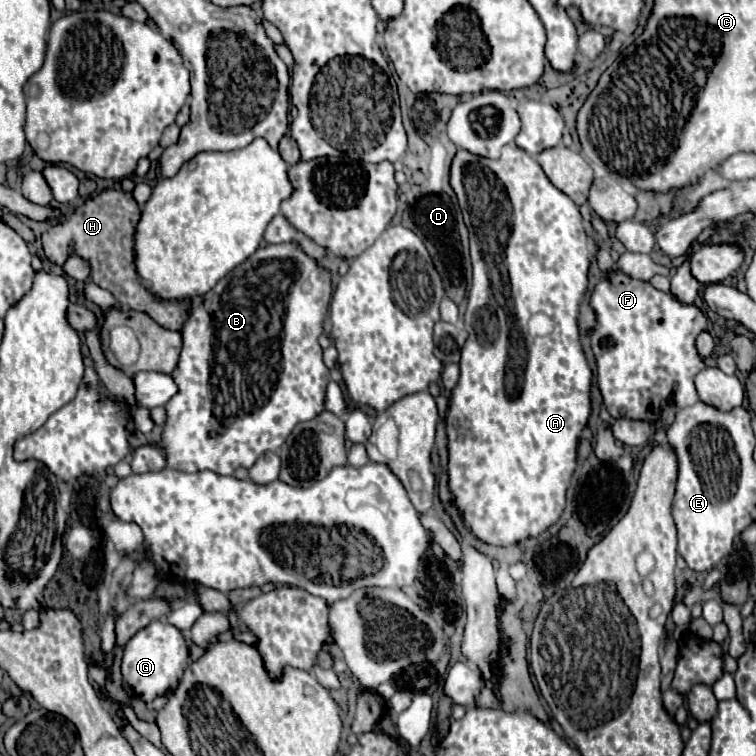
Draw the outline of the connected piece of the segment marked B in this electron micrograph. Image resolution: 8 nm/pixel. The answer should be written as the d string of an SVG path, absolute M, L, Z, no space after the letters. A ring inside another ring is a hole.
M289 243L259 247L203 297L203 303L191 311L181 327L183 351L173 371L179 393L165 405L169 419L163 429L163 451L171 469L211 469L221 475L233 475L237 467L249 469L261 453L277 451L297 423L309 421L323 411L329 369L323 363L317 337L323 333L331 293L329 273L319 271L311 257L301 253L295 243ZM267 325L281 325L281 333L277 333L279 327L267 331Z

